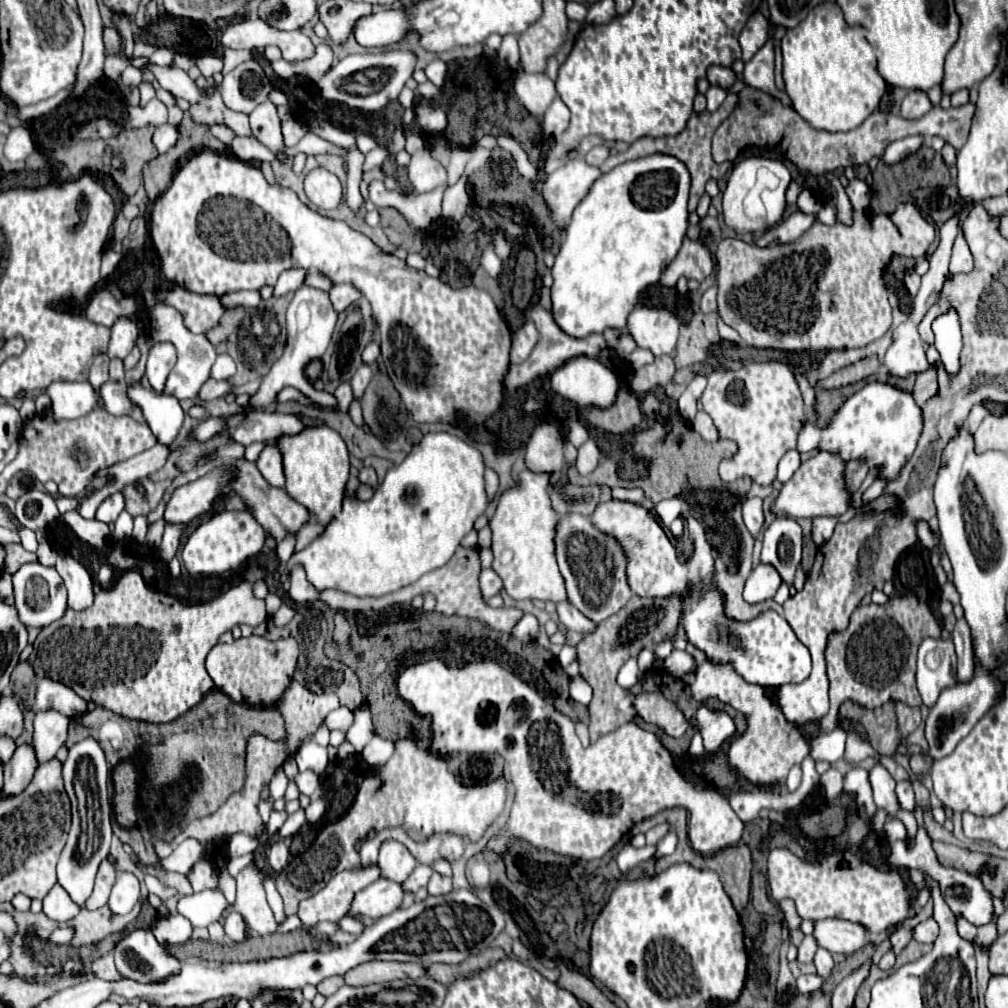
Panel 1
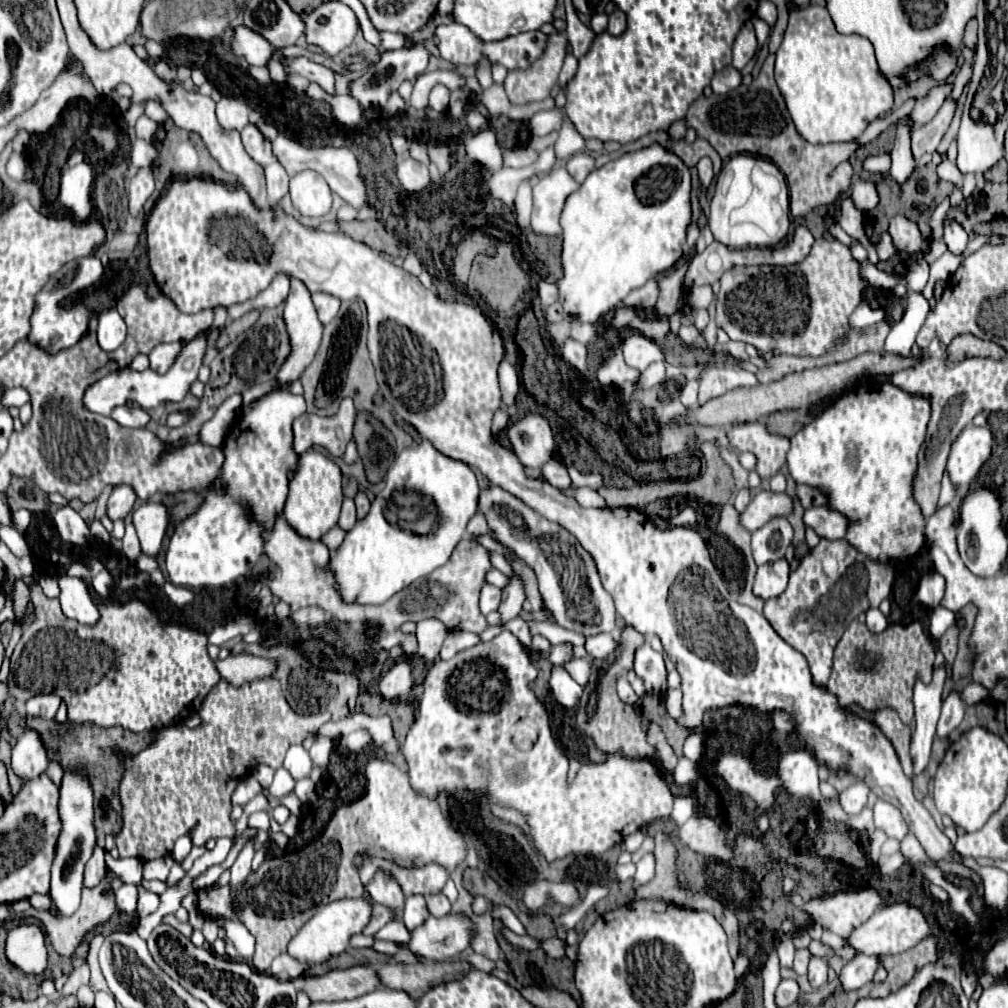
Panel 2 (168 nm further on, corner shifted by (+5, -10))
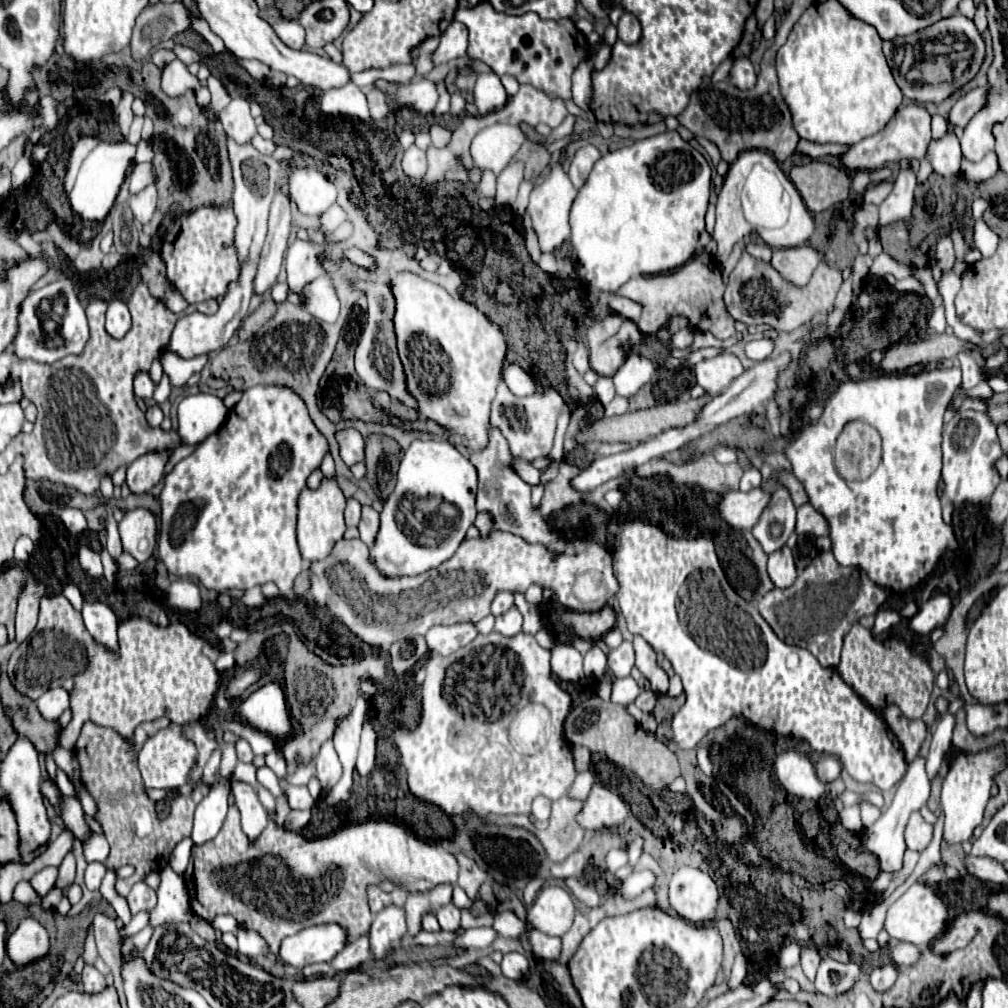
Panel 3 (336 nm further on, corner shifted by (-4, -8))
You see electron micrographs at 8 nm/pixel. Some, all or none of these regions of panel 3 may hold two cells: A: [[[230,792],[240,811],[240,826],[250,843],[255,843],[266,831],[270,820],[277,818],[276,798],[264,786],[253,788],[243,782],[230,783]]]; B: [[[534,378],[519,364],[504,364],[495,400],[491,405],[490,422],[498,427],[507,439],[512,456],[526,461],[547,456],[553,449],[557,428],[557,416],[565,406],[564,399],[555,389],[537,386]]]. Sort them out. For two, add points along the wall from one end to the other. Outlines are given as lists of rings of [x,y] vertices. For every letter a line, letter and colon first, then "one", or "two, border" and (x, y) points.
A: two, border (256, 788), (255, 791), (258, 799), (271, 819)
B: two, border (502, 382), (514, 394), (521, 397), (531, 394), (537, 386)

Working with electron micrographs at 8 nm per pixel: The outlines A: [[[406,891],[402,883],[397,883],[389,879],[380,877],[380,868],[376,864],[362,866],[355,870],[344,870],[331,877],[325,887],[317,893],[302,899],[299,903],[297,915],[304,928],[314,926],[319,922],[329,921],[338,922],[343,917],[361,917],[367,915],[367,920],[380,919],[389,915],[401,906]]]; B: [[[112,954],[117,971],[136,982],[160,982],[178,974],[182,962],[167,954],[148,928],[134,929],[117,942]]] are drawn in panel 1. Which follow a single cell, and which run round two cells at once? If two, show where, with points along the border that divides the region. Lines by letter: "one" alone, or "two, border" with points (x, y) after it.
A: two, border (380, 878), (364, 886), (354, 895), (351, 899), (350, 909), (347, 912), (348, 915)
B: one

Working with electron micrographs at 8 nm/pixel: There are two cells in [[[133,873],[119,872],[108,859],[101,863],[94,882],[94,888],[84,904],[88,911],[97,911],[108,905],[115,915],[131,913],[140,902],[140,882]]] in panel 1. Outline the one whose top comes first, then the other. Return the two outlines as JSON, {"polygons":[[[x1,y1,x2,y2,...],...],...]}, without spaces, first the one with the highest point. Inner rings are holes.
{"polygons":[[[108,859,101,863,94,882,94,888,84,904,88,911,97,911,108,905,110,893,116,880,116,870]],[[119,872,116,874,108,907,115,915,127,915,131,913,138,902,140,902,140,882,133,873]]]}

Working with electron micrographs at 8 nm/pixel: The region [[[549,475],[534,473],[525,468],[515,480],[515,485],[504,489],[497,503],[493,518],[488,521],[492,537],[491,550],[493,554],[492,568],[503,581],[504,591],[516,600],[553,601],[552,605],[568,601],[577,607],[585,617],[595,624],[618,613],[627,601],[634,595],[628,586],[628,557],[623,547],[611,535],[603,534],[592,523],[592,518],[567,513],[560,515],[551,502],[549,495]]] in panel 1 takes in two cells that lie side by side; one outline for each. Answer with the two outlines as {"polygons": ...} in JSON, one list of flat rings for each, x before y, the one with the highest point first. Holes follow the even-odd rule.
{"polygons":[[[525,468,515,480,515,485,504,489,497,503,497,510,493,518,488,521,492,537,491,550,493,554,492,568,503,581,504,591,516,600,553,601,552,605,568,601,564,577,560,574,557,564,555,537,561,515,553,509,549,495,549,475,547,473,534,473]],[[579,513,563,515,557,527,555,547,568,602,595,624,618,613,633,597,634,591,628,586,627,554,624,554,623,547,616,539,595,527,592,518]]]}

